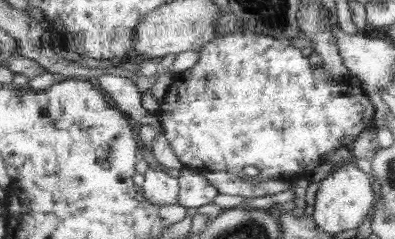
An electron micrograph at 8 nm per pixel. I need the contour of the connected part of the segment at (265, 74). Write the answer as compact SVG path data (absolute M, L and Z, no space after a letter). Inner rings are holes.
M243 29L236 32L216 36L213 41L205 44L201 50L200 59L195 67L187 69L183 73L174 75L173 82L168 86L165 96L159 103L157 110L158 119L163 127L163 134L168 140L169 145L184 166L193 168L196 171L227 171L233 175L239 175L252 183L260 184L267 180L287 180L304 178L309 179L313 175L313 171L325 163L323 158L329 151L341 149L341 147L351 147L351 144L363 131L374 129L375 107L371 103L371 99L365 95L360 86L356 87L351 84L339 83L327 69L315 67L309 63L307 56L301 53L301 49L294 47L292 44L284 44L281 40L263 35L254 31ZM245 167L256 167L260 171L256 176L245 175Z

